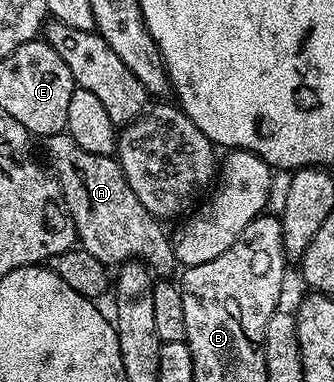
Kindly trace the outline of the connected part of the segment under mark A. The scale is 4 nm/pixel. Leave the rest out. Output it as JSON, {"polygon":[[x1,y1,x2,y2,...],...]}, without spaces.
{"polygon":[[58,137,51,143,52,171,62,187,62,199,82,248,107,265,144,261,151,272,169,276,166,274,176,267,171,236,166,236,165,226,140,205,140,197,132,193,117,158,86,152,69,137]]}

